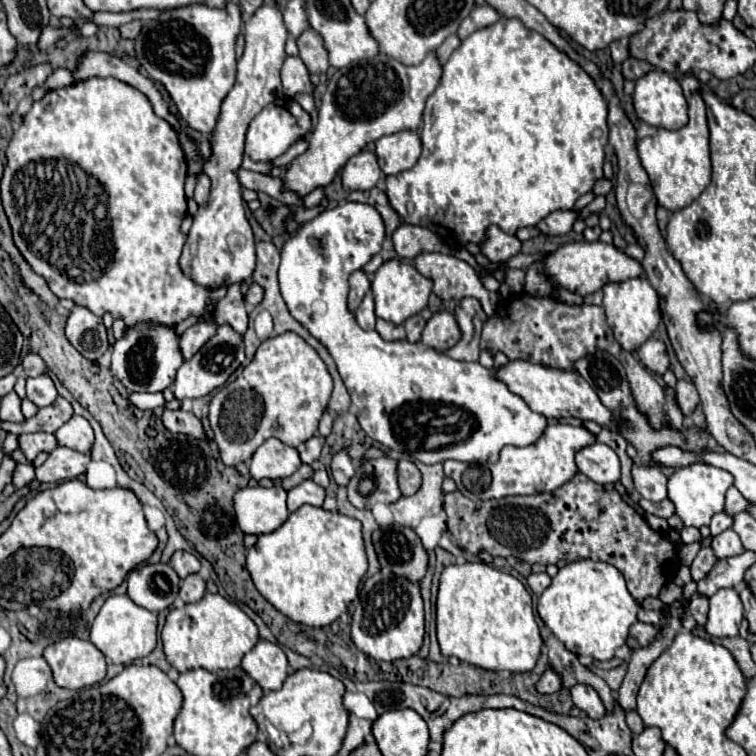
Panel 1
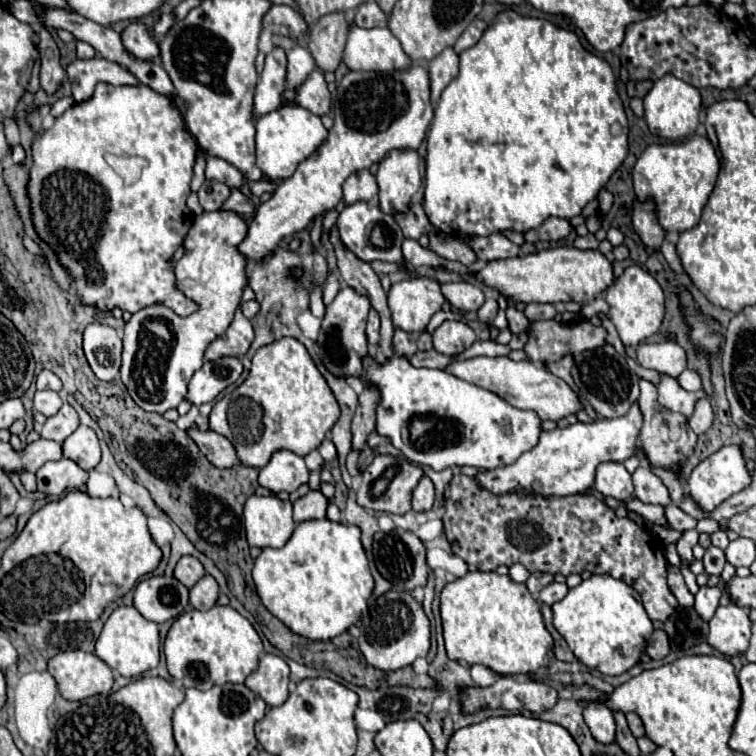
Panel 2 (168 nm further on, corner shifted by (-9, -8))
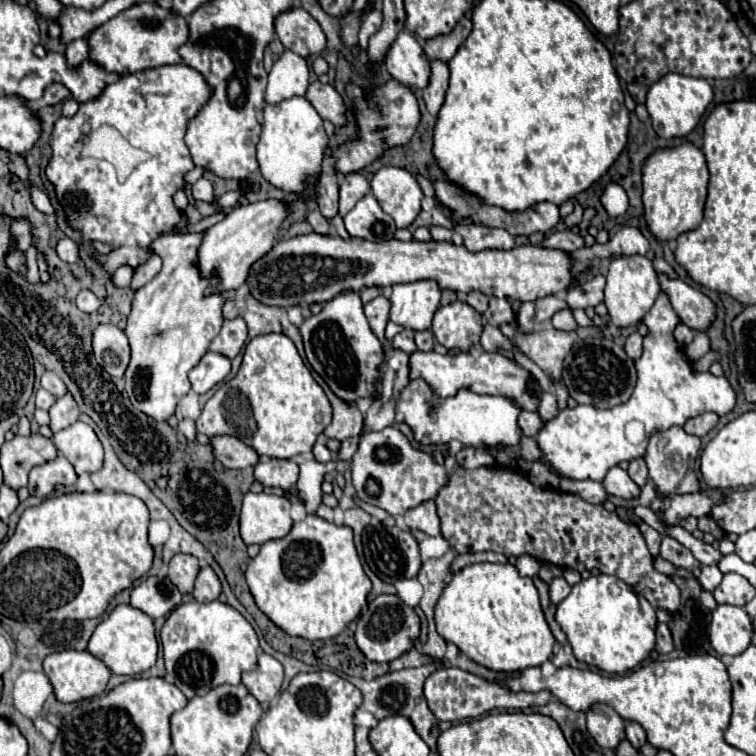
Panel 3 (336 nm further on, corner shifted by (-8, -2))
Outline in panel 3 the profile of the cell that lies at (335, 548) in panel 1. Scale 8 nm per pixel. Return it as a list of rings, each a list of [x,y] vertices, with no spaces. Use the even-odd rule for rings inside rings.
[[[318,515],[294,523],[286,537],[264,543],[246,569],[246,581],[258,609],[274,625],[308,641],[340,635],[358,617],[372,587],[358,559],[352,529],[328,523]]]

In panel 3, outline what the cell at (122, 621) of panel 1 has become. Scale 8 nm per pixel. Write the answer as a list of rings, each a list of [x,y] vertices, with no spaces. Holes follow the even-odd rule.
[[[118,605],[94,629],[88,641],[88,651],[116,675],[136,675],[136,673],[148,671],[156,663],[156,655],[158,655],[154,621],[140,609],[134,609],[130,605]]]

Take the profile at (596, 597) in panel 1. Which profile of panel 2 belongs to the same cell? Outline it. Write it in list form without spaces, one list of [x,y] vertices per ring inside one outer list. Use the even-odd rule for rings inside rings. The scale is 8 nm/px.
[[[591,575],[569,589],[565,599],[551,609],[555,629],[563,635],[575,657],[605,675],[621,675],[631,669],[645,651],[645,643],[653,631],[637,591],[611,575]]]

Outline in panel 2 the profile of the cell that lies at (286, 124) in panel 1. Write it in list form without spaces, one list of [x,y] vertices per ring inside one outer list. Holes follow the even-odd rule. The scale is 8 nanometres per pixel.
[[[285,103],[277,111],[271,111],[257,119],[255,123],[257,135],[257,167],[269,177],[269,179],[287,179],[293,175],[297,165],[307,159],[325,139],[327,129],[323,127],[319,115],[313,115],[311,111],[299,107],[297,103]]]

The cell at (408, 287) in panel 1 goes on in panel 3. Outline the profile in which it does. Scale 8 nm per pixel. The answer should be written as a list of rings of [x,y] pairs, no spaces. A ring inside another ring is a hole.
[[[414,281],[392,285],[390,321],[412,329],[430,329],[434,311],[440,305],[440,287],[436,281]]]

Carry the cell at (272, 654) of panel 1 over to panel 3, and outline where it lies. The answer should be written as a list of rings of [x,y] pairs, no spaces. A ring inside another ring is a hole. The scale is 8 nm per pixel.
[[[260,651],[258,655],[258,667],[254,671],[242,673],[242,683],[260,703],[272,701],[280,693],[282,679],[284,669],[280,661],[274,659],[272,655],[266,655],[264,651]]]

